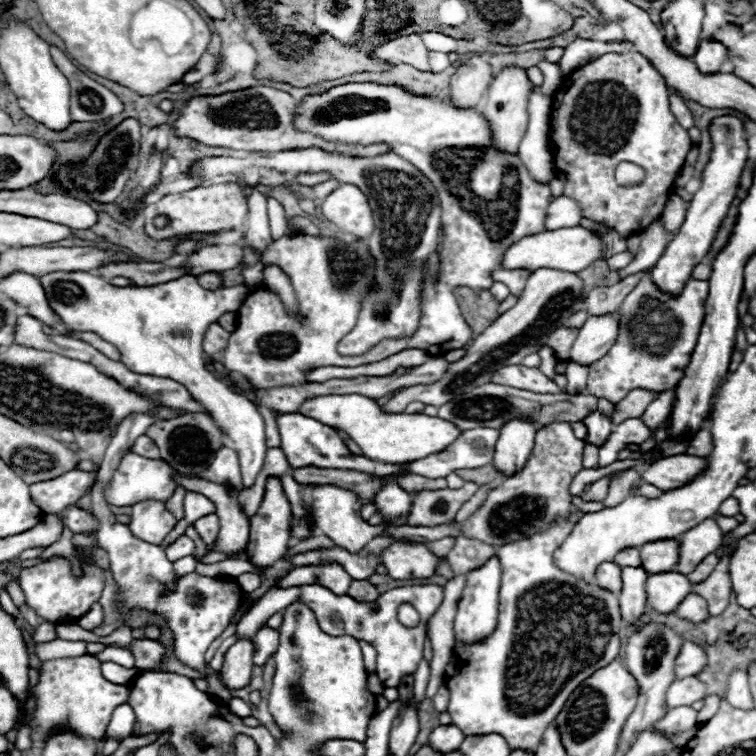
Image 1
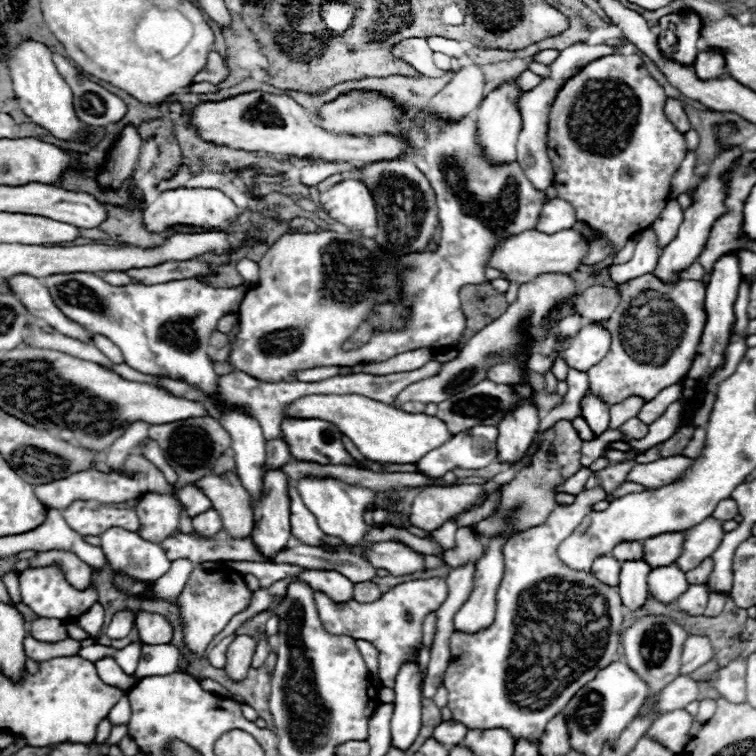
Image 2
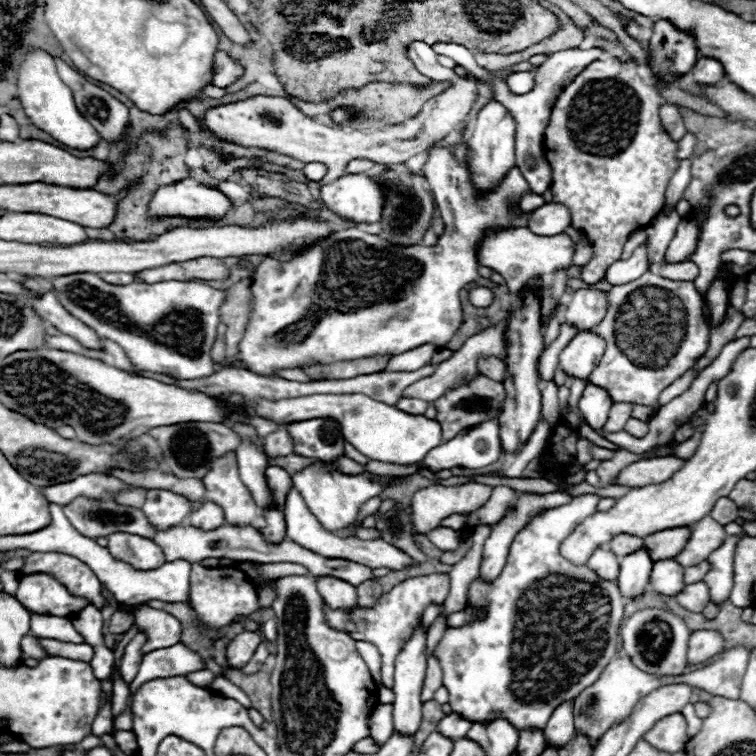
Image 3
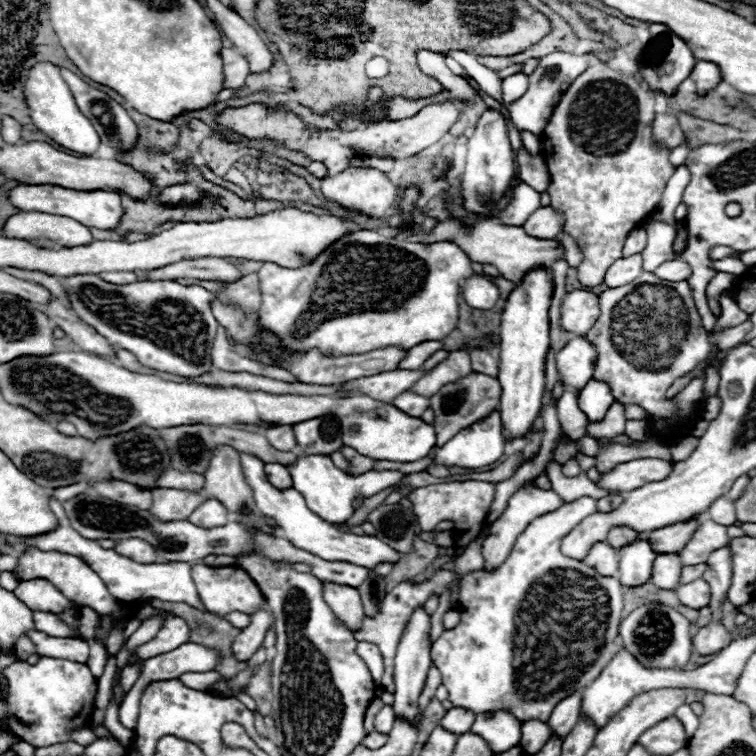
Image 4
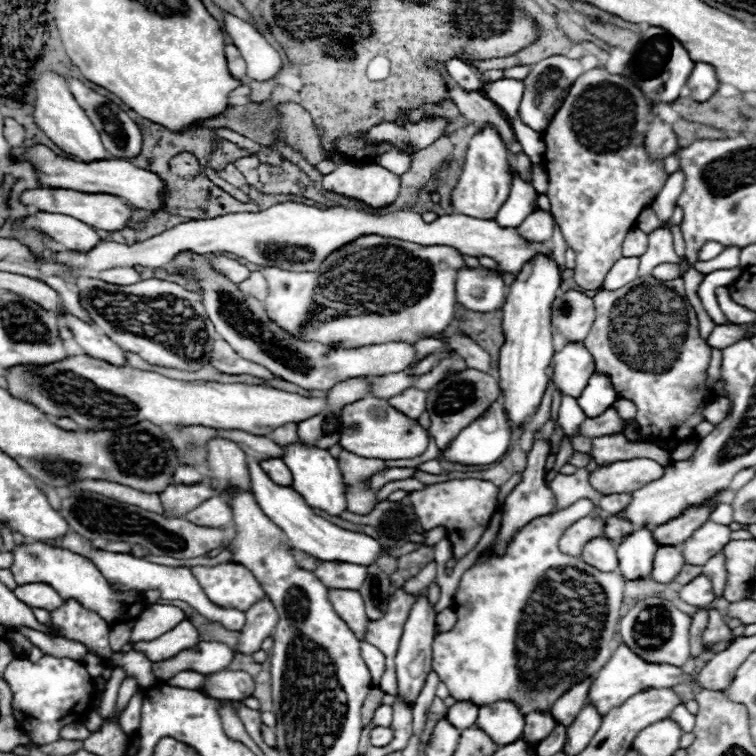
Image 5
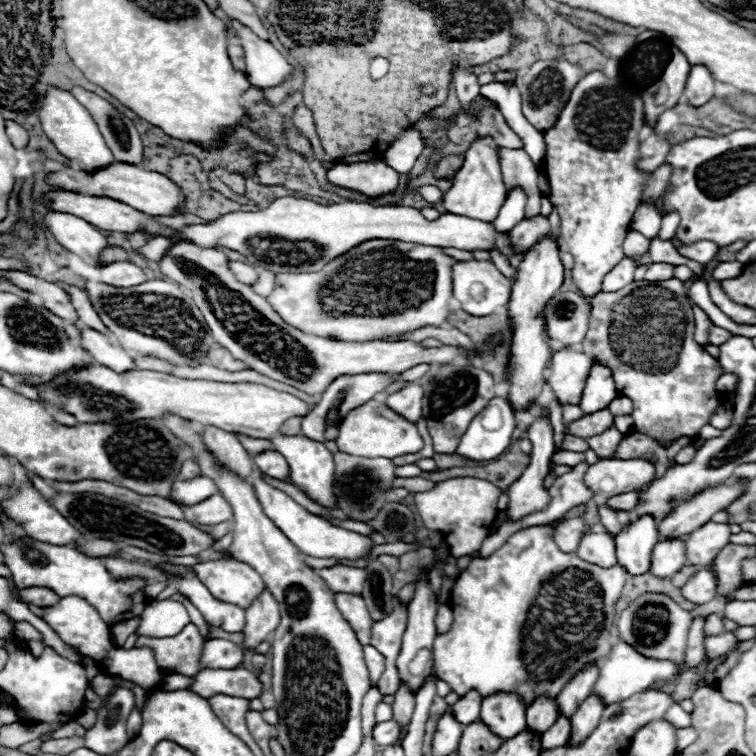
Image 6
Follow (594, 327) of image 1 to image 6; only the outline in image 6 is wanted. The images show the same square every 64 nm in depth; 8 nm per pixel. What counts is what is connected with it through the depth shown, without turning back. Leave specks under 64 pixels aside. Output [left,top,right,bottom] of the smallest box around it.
[546,348,592,404]

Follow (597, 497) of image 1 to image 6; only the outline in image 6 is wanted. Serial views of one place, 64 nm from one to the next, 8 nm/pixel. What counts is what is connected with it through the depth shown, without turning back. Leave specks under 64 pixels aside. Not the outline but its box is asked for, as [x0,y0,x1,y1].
[434,504,628,708]

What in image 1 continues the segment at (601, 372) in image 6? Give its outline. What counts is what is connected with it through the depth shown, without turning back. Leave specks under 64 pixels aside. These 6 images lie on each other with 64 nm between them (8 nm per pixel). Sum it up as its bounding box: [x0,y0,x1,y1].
[584,412,612,448]

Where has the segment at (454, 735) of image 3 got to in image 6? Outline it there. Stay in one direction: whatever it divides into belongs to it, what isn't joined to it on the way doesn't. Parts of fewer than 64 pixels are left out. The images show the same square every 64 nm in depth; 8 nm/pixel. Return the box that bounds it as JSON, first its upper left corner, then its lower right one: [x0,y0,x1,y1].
[452,692,482,726]

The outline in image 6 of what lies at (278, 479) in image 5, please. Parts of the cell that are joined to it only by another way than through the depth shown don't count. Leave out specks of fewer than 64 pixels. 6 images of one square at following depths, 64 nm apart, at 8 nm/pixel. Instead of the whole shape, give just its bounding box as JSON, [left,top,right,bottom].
[254,452,290,480]

